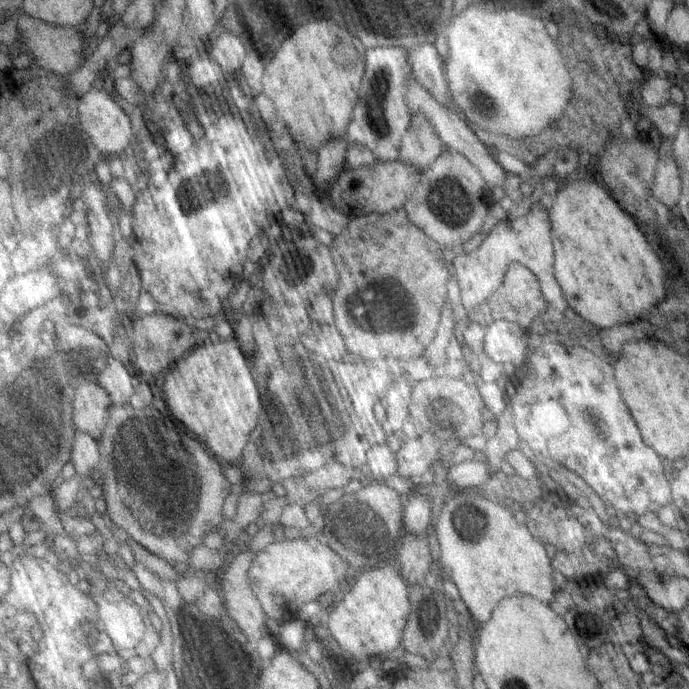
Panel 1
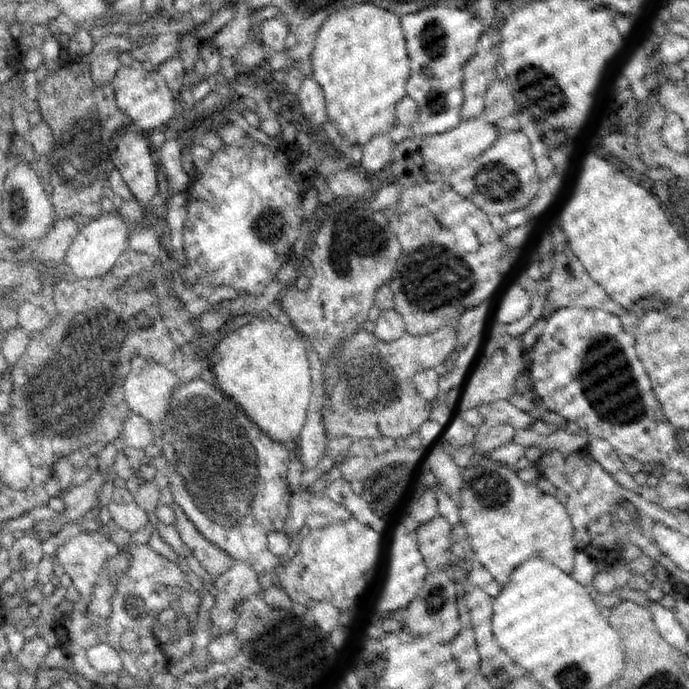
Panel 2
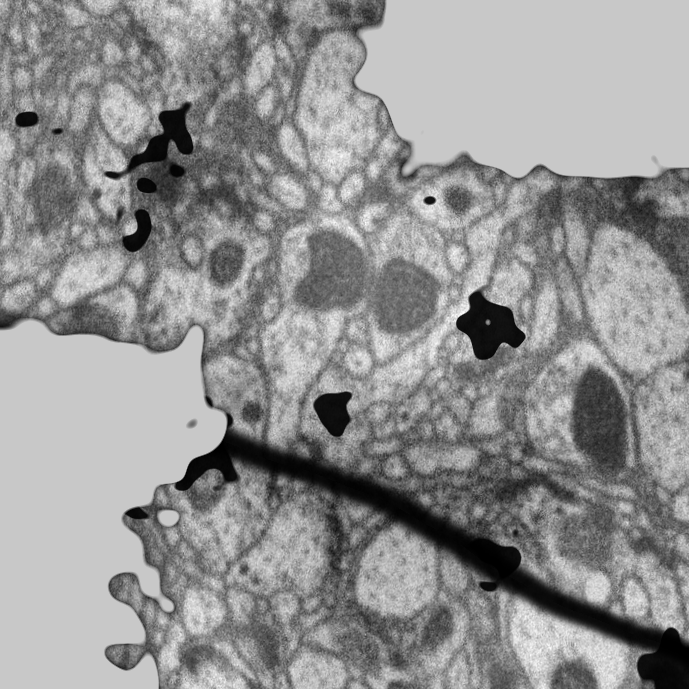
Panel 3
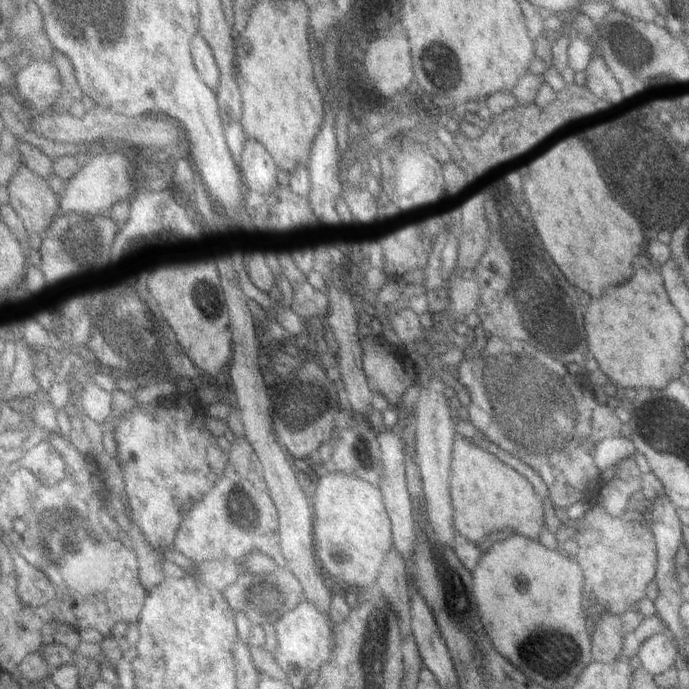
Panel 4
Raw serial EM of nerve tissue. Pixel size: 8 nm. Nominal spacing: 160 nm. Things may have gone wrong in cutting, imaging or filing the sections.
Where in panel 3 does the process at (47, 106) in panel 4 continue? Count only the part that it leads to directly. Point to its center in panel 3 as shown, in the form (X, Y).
(126, 116)

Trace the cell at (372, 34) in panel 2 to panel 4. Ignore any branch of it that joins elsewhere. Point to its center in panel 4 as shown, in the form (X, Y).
(284, 108)

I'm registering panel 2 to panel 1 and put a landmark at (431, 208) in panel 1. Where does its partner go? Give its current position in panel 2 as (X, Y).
(479, 182)

